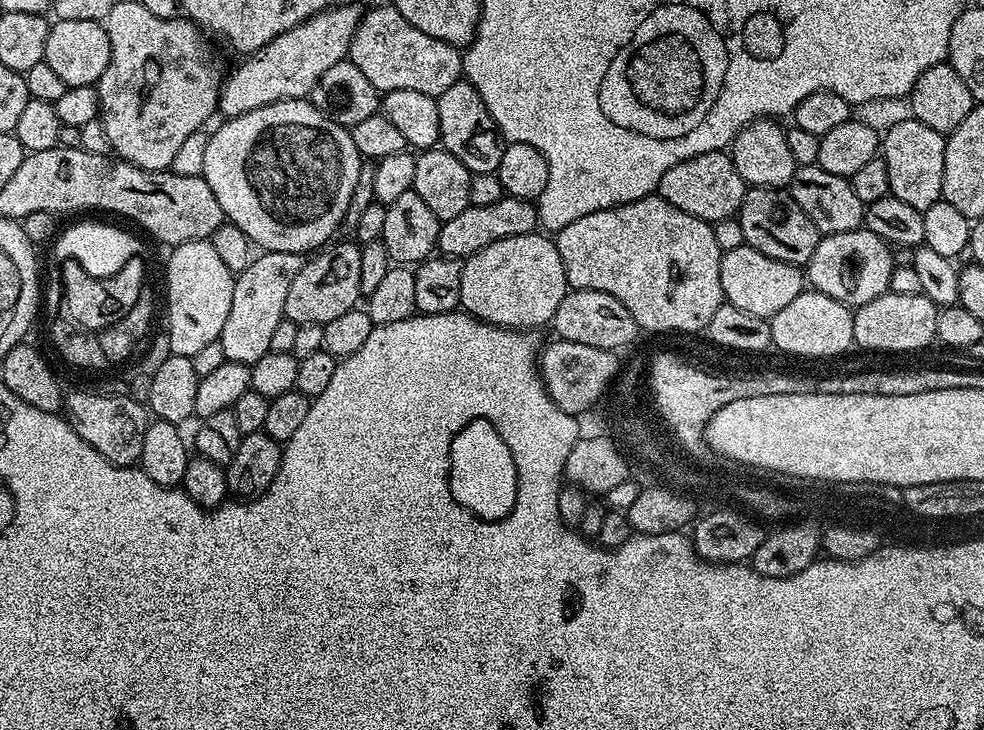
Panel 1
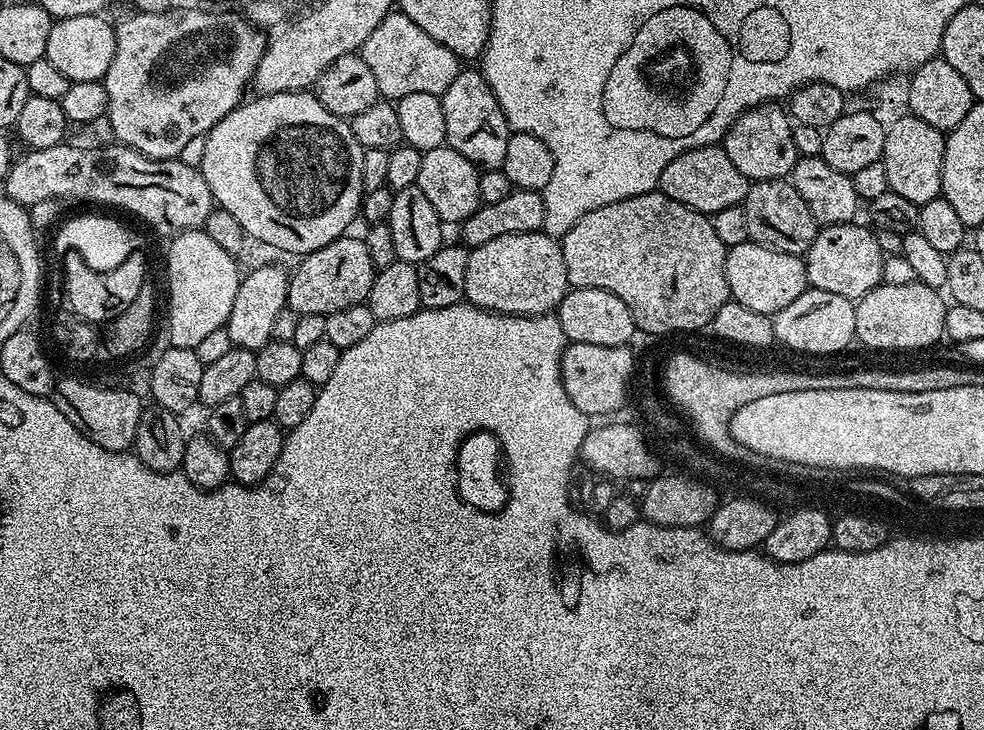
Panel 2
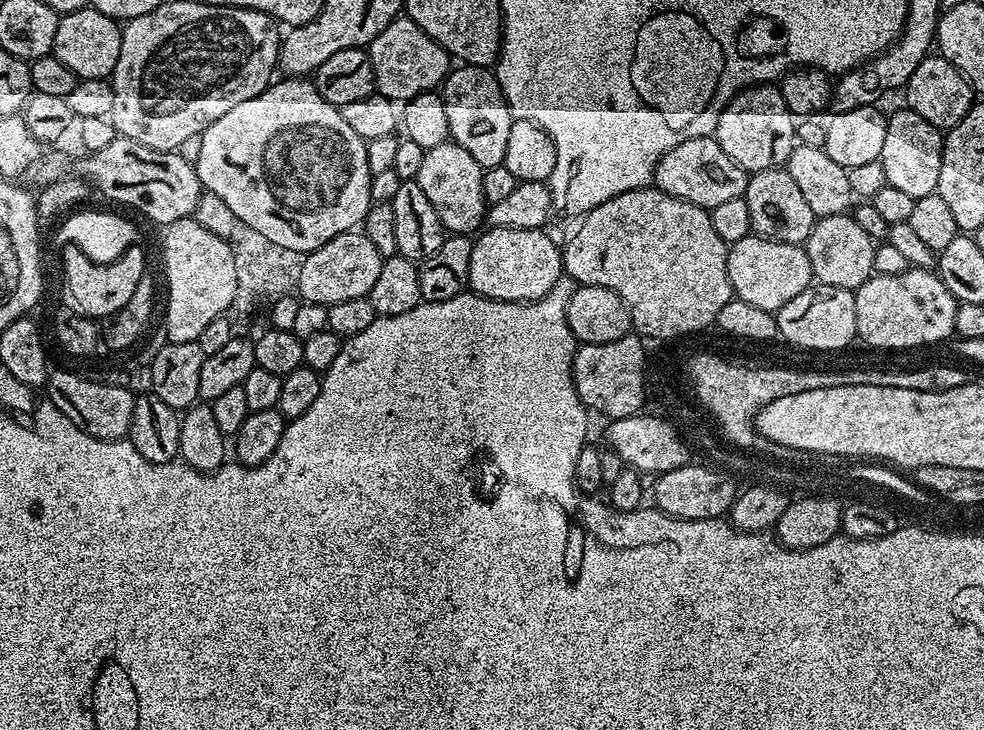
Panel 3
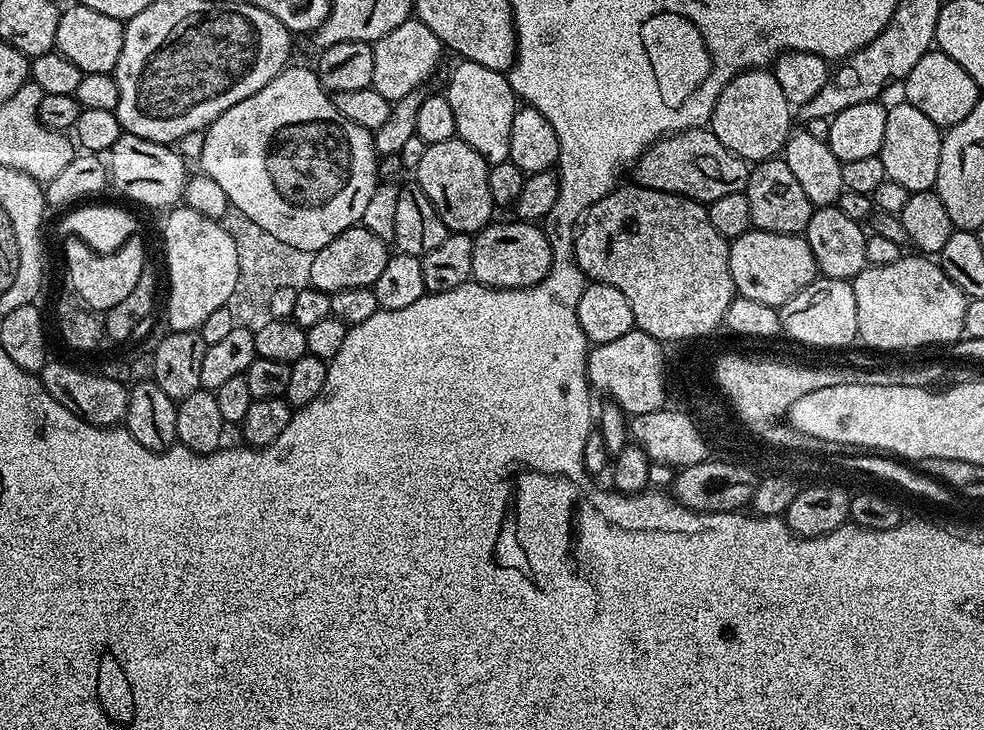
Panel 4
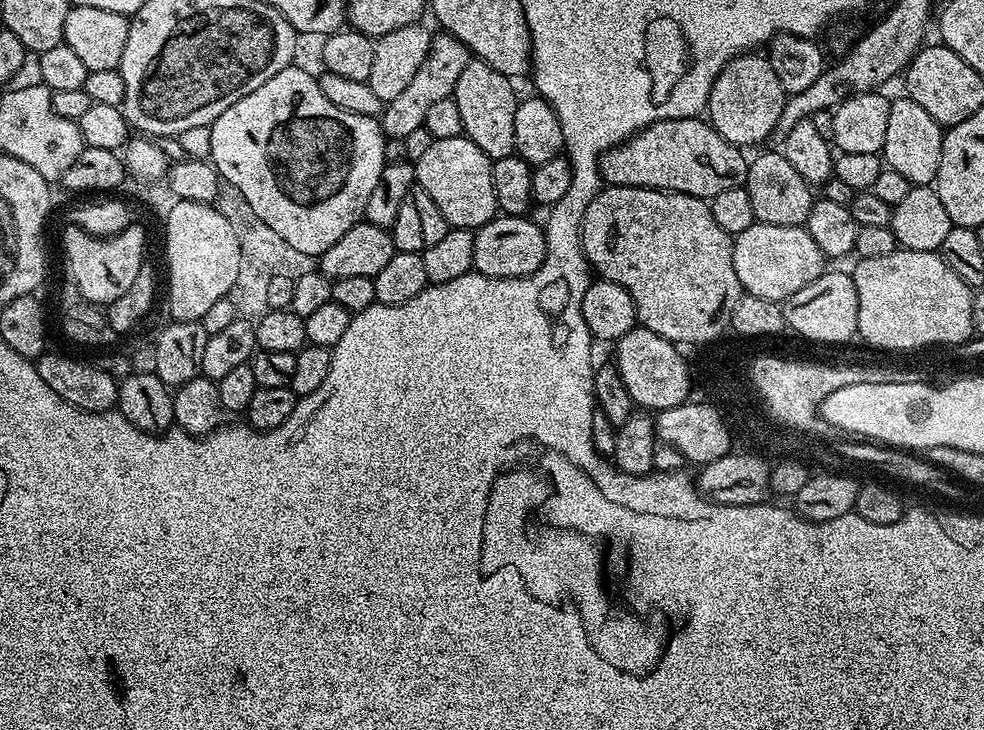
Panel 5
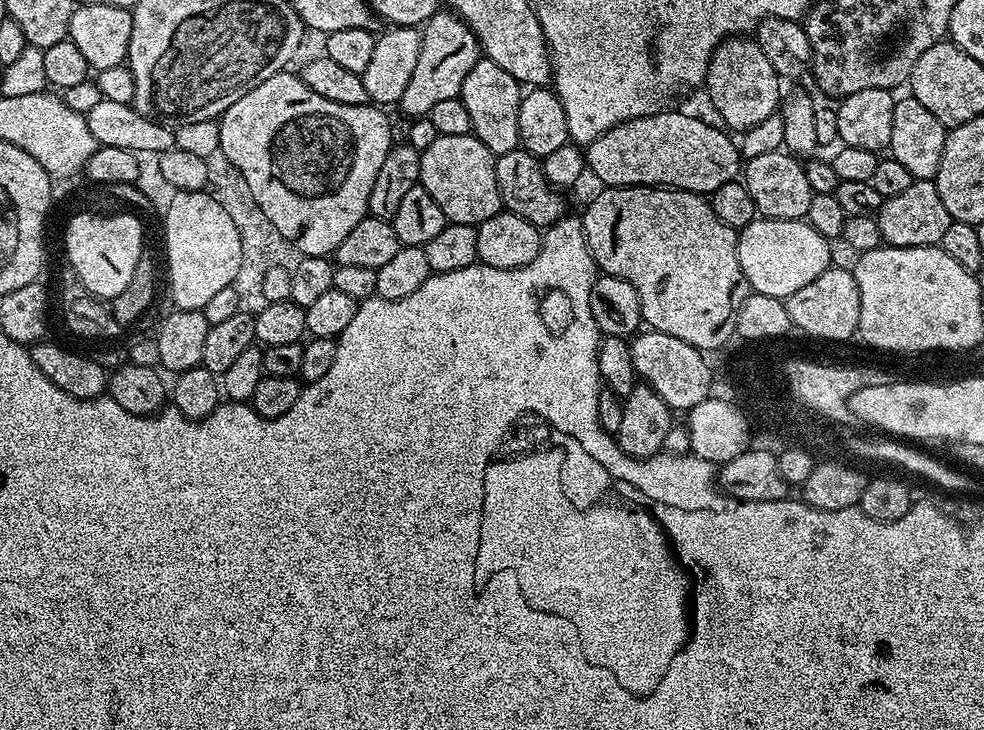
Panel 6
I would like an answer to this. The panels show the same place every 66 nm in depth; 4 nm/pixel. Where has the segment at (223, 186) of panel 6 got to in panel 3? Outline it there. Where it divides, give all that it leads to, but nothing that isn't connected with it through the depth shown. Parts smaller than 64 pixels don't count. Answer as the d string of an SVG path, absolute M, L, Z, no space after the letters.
M237 221L234 226L229 244L234 254L236 278L234 302L231 307L234 312L246 314L260 298L289 295L296 288L299 275L302 274L305 253L275 245L270 238L264 237L258 230L250 230L240 221Z

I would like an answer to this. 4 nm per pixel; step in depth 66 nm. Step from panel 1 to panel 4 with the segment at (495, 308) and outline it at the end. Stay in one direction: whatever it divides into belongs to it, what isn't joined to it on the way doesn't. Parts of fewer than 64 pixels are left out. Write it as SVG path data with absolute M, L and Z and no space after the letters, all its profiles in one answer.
M509 218L505 224L489 222L485 228L475 233L472 242L472 280L485 284L487 288L532 288L546 278L551 268L551 239L543 232L543 227L532 222Z

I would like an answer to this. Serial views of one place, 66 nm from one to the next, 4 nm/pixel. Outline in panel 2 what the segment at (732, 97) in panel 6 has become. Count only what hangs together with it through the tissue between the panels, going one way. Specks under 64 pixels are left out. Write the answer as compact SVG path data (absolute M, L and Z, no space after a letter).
M769 102L750 108L728 128L722 147L730 162L750 182L757 180L783 180L791 177L798 153L794 146L793 121L779 103Z

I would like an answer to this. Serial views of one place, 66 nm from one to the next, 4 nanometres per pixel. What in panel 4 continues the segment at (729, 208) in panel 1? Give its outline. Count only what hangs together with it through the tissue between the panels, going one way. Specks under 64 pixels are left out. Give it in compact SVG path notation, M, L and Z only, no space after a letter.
M707 127L687 128L685 132L674 132L655 140L634 165L635 183L641 188L653 188L659 192L669 192L675 196L685 196L691 200L711 202L726 194L738 194L748 187L749 161L728 151L722 142Z

